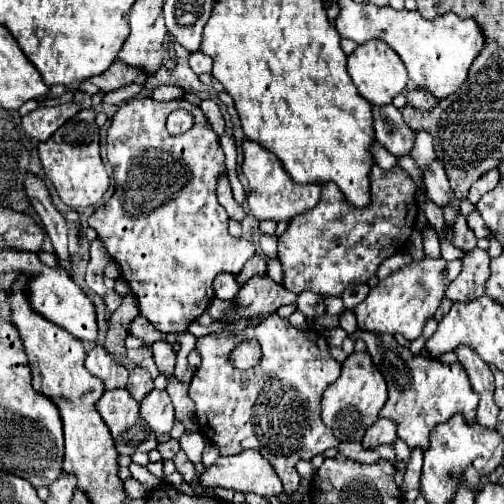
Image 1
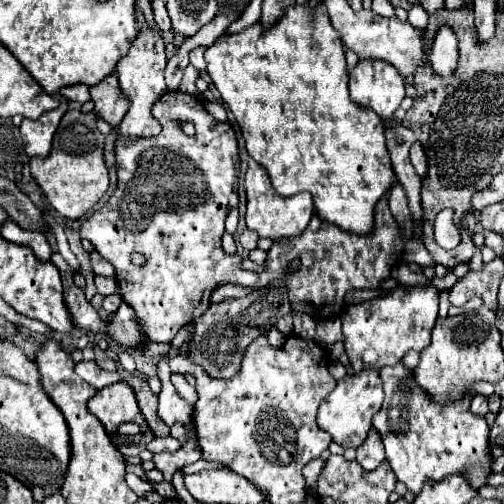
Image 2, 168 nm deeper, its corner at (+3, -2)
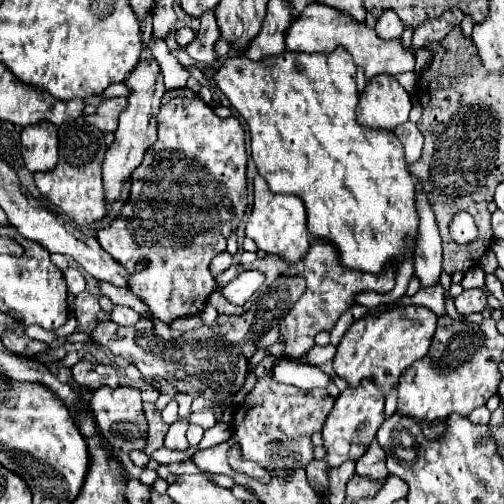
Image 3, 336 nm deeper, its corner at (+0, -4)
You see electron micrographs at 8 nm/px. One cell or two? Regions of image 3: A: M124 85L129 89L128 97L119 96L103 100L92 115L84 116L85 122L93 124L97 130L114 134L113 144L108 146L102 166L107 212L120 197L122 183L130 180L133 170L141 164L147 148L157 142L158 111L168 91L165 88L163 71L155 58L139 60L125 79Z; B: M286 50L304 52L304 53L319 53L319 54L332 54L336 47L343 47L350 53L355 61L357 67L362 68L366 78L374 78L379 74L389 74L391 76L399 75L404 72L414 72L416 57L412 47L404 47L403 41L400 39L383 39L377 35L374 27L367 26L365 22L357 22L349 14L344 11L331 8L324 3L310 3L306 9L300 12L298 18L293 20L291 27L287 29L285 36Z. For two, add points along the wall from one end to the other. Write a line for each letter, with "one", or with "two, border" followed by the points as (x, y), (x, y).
A: two, border (126, 97), (125, 106), (118, 114), (117, 127), (114, 133)
B: one

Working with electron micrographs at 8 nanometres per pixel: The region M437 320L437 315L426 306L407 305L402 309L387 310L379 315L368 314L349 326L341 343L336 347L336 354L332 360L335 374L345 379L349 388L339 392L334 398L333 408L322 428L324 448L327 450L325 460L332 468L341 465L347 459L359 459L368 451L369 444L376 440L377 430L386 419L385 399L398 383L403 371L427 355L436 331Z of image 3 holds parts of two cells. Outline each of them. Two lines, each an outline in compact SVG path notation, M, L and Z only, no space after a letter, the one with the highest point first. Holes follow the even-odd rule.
M407 305L358 319L349 326L336 347L332 360L335 374L345 379L349 387L357 387L364 379L369 379L387 398L403 371L427 355L437 320L437 315L423 305Z
M364 379L357 387L349 387L339 392L334 398L333 408L322 428L324 448L327 450L325 460L332 468L341 465L347 459L359 459L368 451L369 444L376 440L377 430L386 419L385 399L376 383L369 379Z

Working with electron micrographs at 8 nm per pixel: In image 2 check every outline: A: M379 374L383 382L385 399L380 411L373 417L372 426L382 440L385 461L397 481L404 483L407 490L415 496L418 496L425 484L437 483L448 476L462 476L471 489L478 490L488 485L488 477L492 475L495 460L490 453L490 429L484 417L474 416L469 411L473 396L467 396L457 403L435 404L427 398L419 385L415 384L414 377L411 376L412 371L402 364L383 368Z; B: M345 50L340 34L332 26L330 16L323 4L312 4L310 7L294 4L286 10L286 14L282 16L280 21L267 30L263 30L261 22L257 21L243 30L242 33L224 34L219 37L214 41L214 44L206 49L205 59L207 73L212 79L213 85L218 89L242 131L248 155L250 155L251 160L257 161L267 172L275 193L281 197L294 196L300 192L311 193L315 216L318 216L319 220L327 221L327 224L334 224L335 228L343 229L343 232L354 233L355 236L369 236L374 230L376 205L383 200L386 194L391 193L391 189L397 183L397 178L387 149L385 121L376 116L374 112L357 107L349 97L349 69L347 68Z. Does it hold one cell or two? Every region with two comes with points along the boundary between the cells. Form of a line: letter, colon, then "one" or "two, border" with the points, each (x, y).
A: one
B: one

